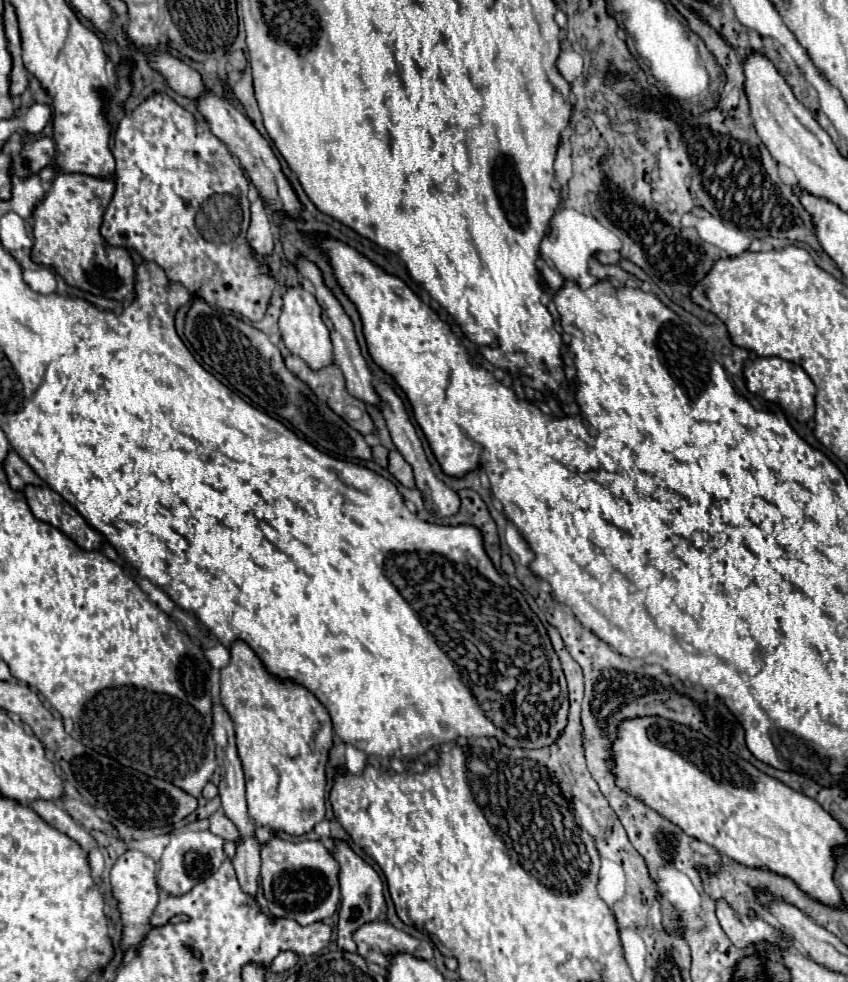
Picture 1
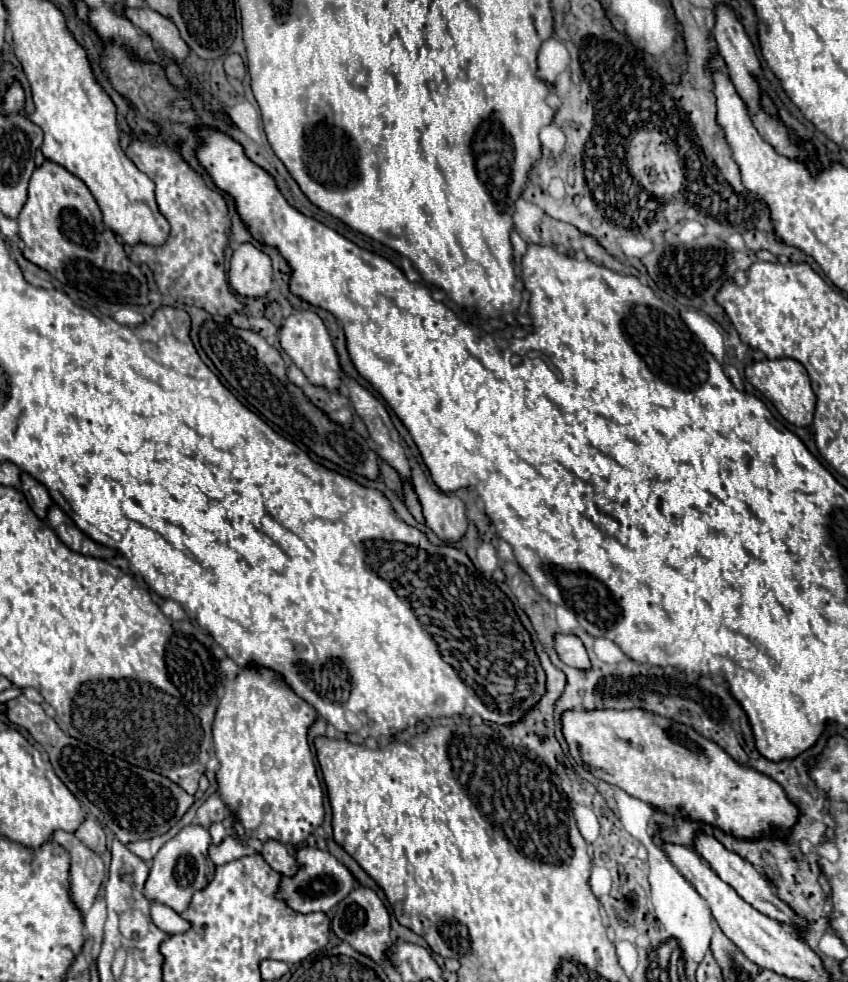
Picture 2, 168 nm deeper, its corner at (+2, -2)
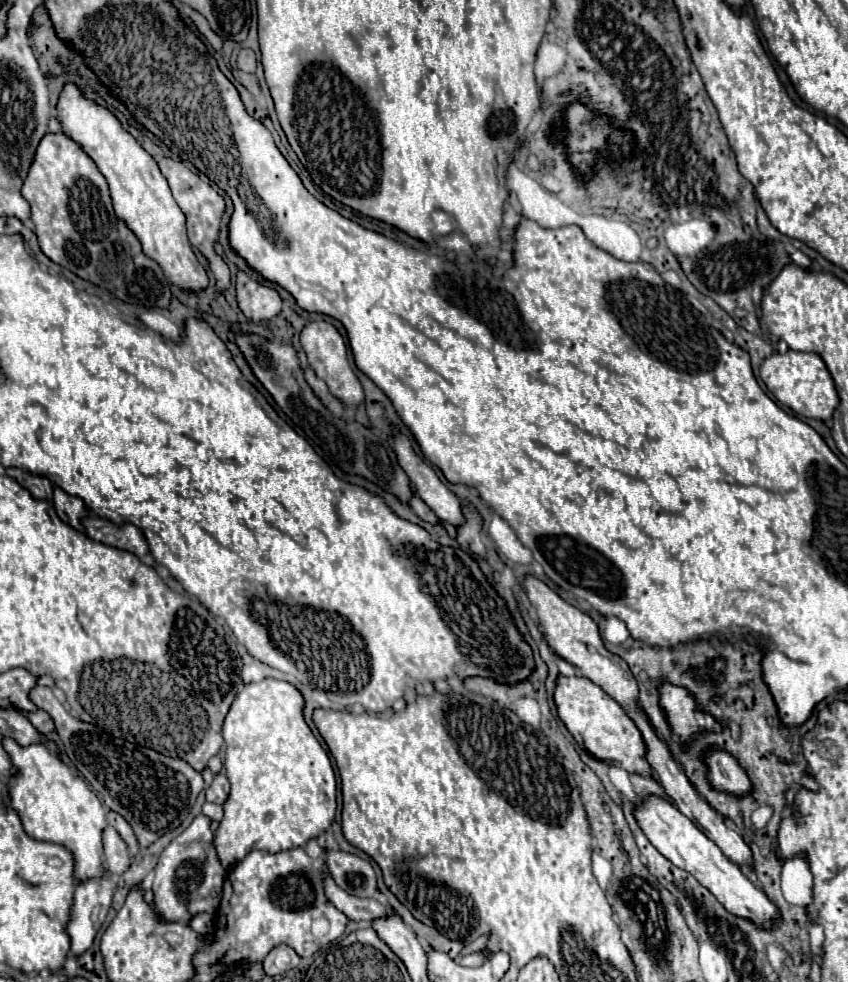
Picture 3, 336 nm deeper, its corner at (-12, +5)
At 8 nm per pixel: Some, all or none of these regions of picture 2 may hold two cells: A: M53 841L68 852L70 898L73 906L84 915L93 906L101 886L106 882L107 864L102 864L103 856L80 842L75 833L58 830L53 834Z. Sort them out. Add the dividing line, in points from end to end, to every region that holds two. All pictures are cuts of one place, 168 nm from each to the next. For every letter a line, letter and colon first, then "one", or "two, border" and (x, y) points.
A: one

